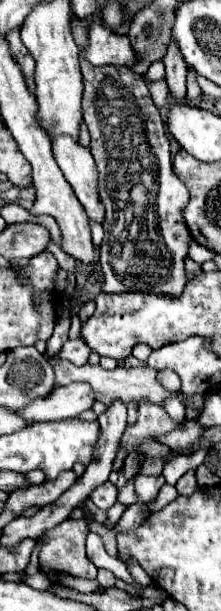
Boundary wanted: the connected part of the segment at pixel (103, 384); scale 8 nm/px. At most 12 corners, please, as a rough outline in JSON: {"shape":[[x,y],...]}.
{"shape":[[49,356],[55,382],[85,382],[109,406],[171,396],[149,366],[105,370]]}

